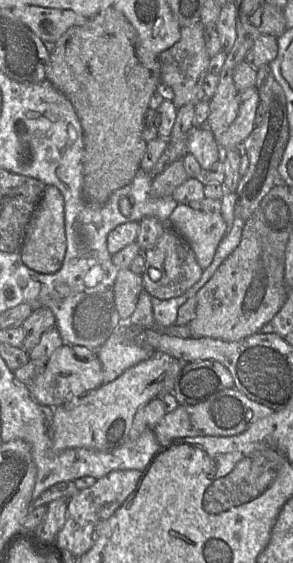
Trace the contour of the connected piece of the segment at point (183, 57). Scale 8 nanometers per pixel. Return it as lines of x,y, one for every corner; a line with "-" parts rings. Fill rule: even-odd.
201,22
181,27
181,39
159,55
161,64
161,82
174,91
174,103
177,109
187,104
197,104
205,99
204,80
209,73
210,56
206,51
204,26

